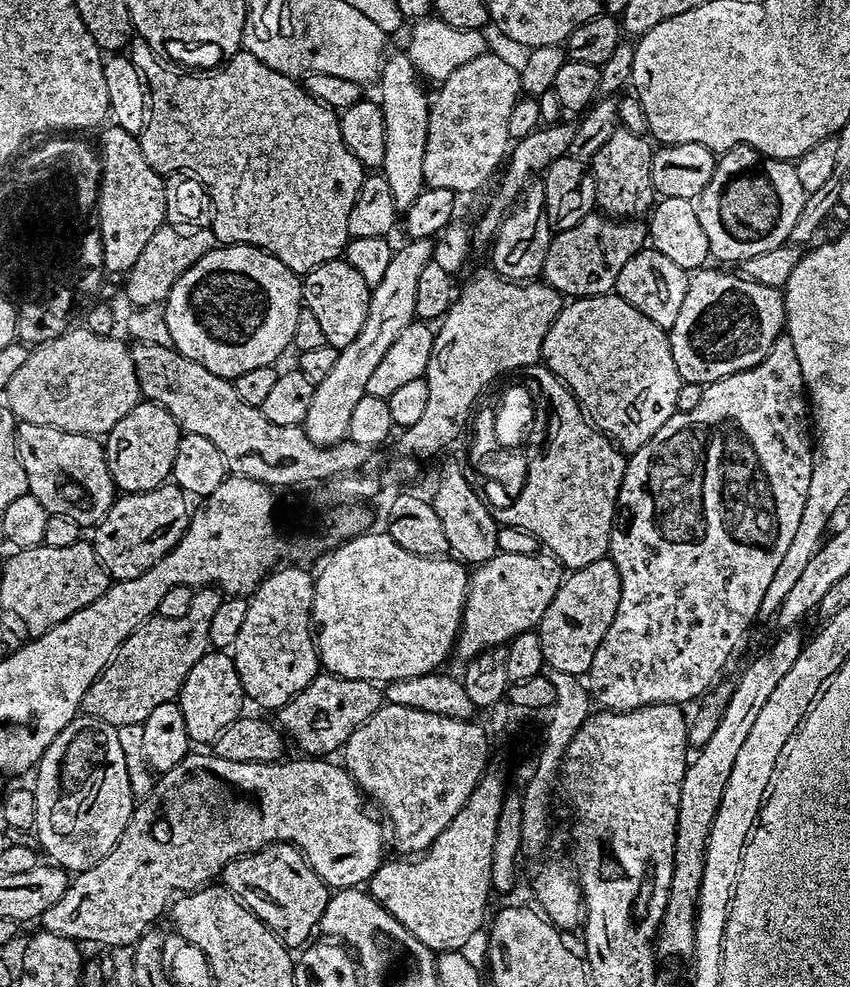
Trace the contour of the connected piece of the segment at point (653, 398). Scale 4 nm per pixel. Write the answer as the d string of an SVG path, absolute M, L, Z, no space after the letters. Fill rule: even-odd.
M615 290L607 292L589 292L581 295L579 298L573 299L569 303L568 308L558 318L558 322L552 328L552 332L548 336L548 346L546 349L547 363L551 364L568 383L573 384L585 397L593 412L600 417L601 420L607 422L629 445L635 446L641 444L646 438L650 438L650 434L654 434L654 430L658 430L658 426L664 419L671 416L676 411L676 403L678 402L678 392L682 383L680 367L678 366L678 358L676 351L672 345L672 337L669 329L666 327L665 321L650 318L650 314L646 314L646 310L642 310L642 306L634 306L634 302L630 302L630 298L621 296Z

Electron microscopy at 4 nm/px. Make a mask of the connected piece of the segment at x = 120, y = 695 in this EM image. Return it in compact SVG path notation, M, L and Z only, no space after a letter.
M200 586L193 591L190 610L186 610L182 618L162 618L157 614L138 625L98 678L94 678L90 690L86 690L82 698L80 712L121 728L143 724L156 707L173 703L186 682L186 674L194 670L194 662L210 651L210 622L214 622L221 599L219 588Z

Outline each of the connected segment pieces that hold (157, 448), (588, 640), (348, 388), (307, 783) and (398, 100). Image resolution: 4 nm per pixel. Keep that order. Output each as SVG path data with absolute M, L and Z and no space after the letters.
M141 402L106 434L106 451L112 481L121 493L145 492L165 483L172 475L174 454L181 430L174 418L160 404Z
M608 554L557 579L534 625L541 657L547 663L549 660L548 664L553 669L575 674L587 673L590 658L594 658L594 646L598 646L598 638L602 638L616 613L621 582L620 568Z
M431 239L408 240L401 248L399 245L393 251L382 282L371 289L366 322L362 324L362 330L358 330L358 338L354 338L350 346L340 349L334 370L330 370L330 375L315 385L314 399L310 402L310 410L306 410L302 425L304 433L315 444L337 444L347 437L354 406L368 395L366 381L370 379L386 350L390 350L394 338L398 338L398 334L402 334L402 330L406 330L406 326L410 326L416 319L414 297L418 291L418 277L422 275L422 269L433 263L433 260L434 244Z
M196 750L182 758L178 766L163 773L153 783L150 794L133 807L130 822L122 838L90 870L71 877L66 894L41 914L38 924L43 931L75 941L89 940L105 944L108 950L132 948L164 912L175 892L187 894L211 885L231 860L247 852L257 852L268 844L293 844L329 889L359 888L367 885L385 859L386 832L368 813L369 805L347 768L331 764L328 758L281 759L266 763L226 761L213 754L203 756Z
M400 50L387 57L378 77L380 96L378 103L382 118L386 122L386 154L382 158L379 171L390 185L394 194L397 213L403 214L413 205L414 198L422 194L426 187L422 165L426 159L426 130L430 126L430 96L420 85L421 77L412 65L407 51Z

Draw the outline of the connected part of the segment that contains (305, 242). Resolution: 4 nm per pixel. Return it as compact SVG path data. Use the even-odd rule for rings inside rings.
M133 35L130 41L130 55L134 66L138 66L138 70L144 76L145 84L150 86L148 121L144 131L138 137L142 154L146 162L150 162L152 169L158 173L169 174L187 170L204 184L212 196L215 208L211 229L215 233L215 239L221 245L251 244L254 248L263 248L271 256L279 258L291 272L297 274L307 274L326 262L343 257L344 247L350 239L348 234L350 206L354 206L358 198L358 190L364 181L366 169L358 162L358 158L349 150L344 141L340 129L340 117L333 109L326 107L321 100L316 100L299 79L293 78L289 73L279 72L266 66L247 50L235 52L215 70L181 70L166 62L165 57L157 54L141 36Z

